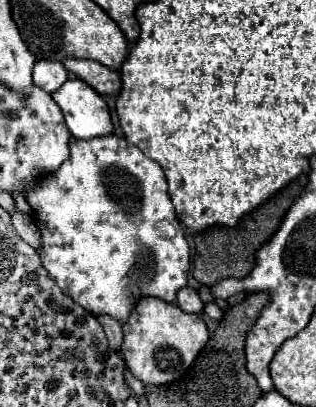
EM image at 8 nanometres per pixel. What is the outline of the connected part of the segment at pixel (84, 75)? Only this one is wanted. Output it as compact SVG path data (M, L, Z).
M65 59L63 61L65 69L77 75L81 81L87 81L99 95L117 95L119 85L121 85L121 75L119 71L113 71L97 61L91 59Z

